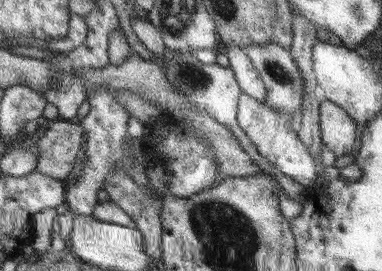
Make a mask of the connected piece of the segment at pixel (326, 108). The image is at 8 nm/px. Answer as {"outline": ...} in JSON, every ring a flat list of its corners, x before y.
{"outline":[[323,98,319,106,319,126,322,138,322,144,327,146,329,150,332,150,336,157,343,156,343,154,350,154,355,146,355,140,357,140,357,121,337,103,331,102,327,98]]}

